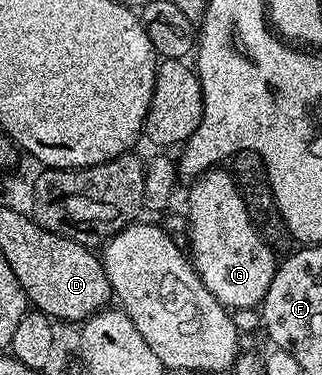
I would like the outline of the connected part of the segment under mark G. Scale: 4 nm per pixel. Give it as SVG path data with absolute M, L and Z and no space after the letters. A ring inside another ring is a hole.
M211 167L207 169L205 173L201 173L199 177L193 178L191 185L194 186L190 189L190 249L188 245L188 256L193 264L194 270L200 275L204 287L208 287L208 291L212 291L214 298L220 302L221 305L225 305L227 310L253 309L261 306L264 295L268 291L268 283L272 283L272 275L276 268L276 253L264 238L258 234L258 228L254 225L253 219L250 218L250 209L246 206L246 201L238 189L237 180L235 180L229 172L227 173L228 174L222 170L222 167Z

